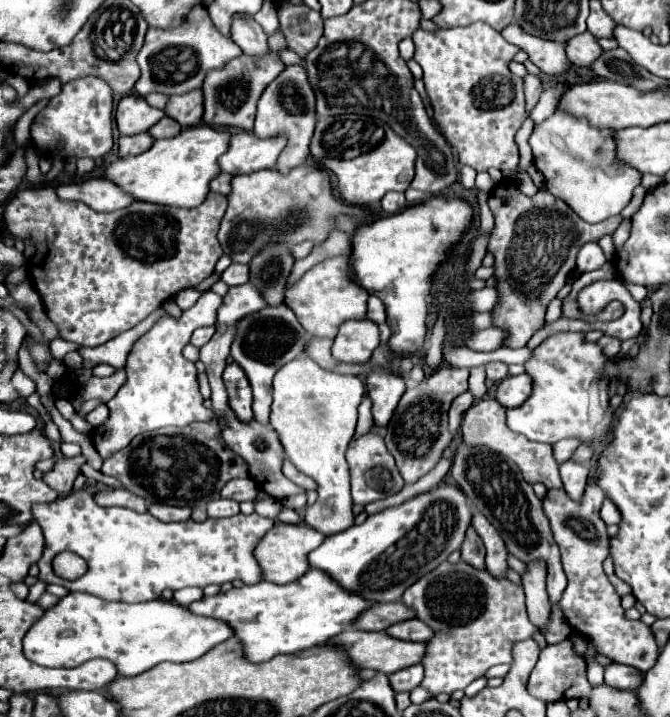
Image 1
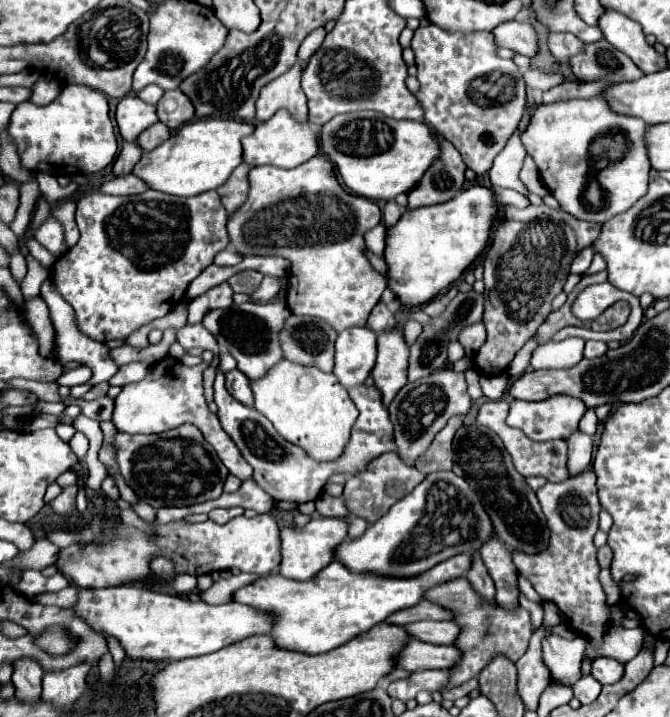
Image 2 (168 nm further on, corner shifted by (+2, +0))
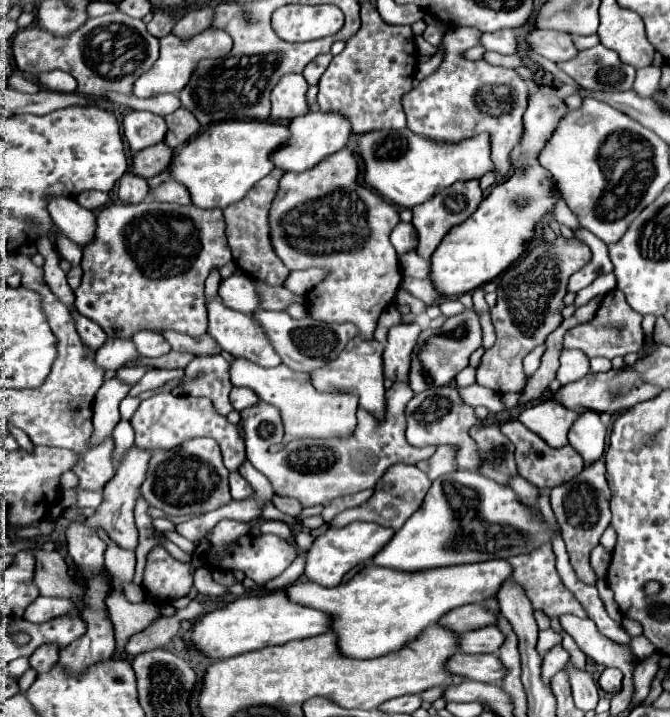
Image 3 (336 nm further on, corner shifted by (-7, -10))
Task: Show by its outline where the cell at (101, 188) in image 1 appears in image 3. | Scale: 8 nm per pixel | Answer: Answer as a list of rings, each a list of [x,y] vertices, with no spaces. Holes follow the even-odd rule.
[[[163,181],[155,189],[151,189],[149,195],[153,201],[171,201],[171,203],[181,203],[181,205],[191,203],[187,189],[175,181]]]

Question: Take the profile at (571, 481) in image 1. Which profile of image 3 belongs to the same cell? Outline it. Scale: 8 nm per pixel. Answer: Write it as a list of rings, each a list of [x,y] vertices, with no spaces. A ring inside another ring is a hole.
[[[585,411],[569,431],[569,443],[579,451],[585,465],[595,463],[605,449],[605,425],[599,413]]]

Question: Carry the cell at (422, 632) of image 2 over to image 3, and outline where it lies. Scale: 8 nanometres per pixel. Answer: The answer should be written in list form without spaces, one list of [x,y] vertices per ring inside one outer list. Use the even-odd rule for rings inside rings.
[[[481,627],[477,631],[467,631],[457,635],[457,647],[463,653],[497,653],[503,643],[503,633],[495,627]]]

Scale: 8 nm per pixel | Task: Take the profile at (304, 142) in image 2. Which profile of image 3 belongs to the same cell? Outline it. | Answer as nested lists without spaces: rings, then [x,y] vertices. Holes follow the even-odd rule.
[[[311,111],[307,115],[301,115],[297,119],[289,121],[289,139],[283,143],[277,151],[271,155],[271,163],[281,169],[281,171],[307,171],[321,163],[325,157],[341,151],[347,145],[349,139],[349,121],[341,115],[331,115],[331,113],[321,113],[321,111]]]

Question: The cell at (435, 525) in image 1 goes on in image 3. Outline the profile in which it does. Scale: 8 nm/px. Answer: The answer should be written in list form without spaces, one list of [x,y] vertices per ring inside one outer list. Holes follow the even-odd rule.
[[[455,471],[449,475],[441,475],[439,479],[433,481],[419,511],[413,513],[405,521],[405,525],[393,535],[393,539],[375,555],[373,565],[393,567],[397,571],[425,571],[429,567],[449,567],[449,565],[479,563],[489,559],[509,559],[513,555],[533,551],[535,547],[549,541],[551,541],[551,531],[547,529],[547,525],[537,519],[535,511],[519,503],[511,487],[493,483],[491,479],[473,471]]]

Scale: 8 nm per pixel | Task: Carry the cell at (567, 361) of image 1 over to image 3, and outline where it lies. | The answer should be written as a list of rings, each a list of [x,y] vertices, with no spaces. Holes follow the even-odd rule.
[[[539,403],[533,407],[525,407],[519,415],[519,421],[535,431],[549,447],[565,447],[569,427],[579,417],[577,411],[557,411],[557,403]]]

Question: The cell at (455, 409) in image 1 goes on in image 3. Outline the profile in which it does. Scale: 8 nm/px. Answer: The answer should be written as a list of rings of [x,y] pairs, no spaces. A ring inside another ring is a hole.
[[[435,451],[427,461],[417,463],[417,467],[421,471],[425,471],[431,481],[435,481],[437,477],[441,477],[441,475],[445,475],[449,471],[457,471],[455,453],[457,451]]]

